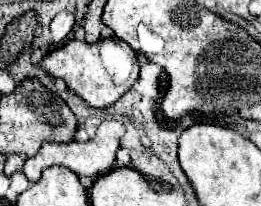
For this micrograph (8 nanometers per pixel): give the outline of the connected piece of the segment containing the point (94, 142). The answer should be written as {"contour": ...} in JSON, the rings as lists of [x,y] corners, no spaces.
{"contour":[[[108,120],[102,122],[96,136],[88,142],[68,142],[68,144],[48,144],[44,142],[44,146],[38,150],[36,156],[28,158],[24,164],[24,174],[30,182],[38,182],[40,174],[44,168],[50,166],[66,166],[72,172],[76,172],[80,178],[82,176],[90,176],[90,178],[98,178],[104,172],[108,172],[110,168],[114,168],[114,160],[116,160],[116,152],[120,150],[120,138],[126,134],[126,128],[122,122],[118,120]]]}

